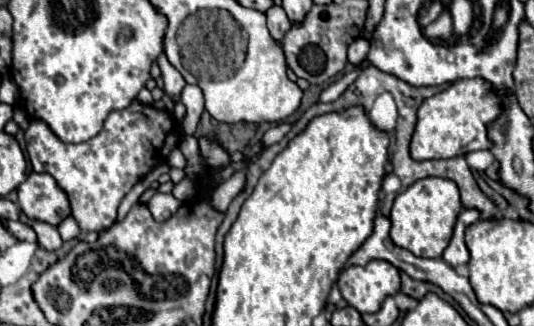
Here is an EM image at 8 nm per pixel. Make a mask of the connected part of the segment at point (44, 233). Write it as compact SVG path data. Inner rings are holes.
M21 212L21 216L19 216L19 220L25 222L25 224L29 224L29 226L35 230L37 242L39 242L45 250L57 250L57 248L61 248L63 240L61 240L61 236L59 236L59 232L57 232L55 226L45 224L45 222L39 222L39 220L33 220L33 218L27 218L23 212Z

